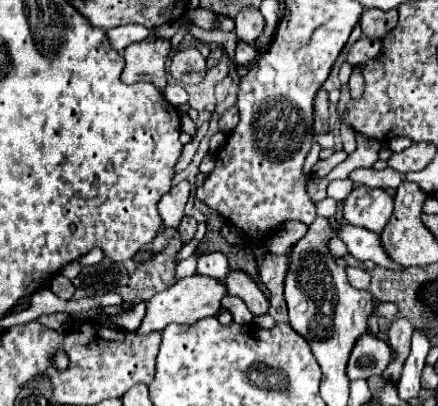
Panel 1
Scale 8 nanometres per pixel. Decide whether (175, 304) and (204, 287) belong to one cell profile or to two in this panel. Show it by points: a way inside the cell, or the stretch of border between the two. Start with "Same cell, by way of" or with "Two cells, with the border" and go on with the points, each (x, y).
Same cell, by way of (176, 305)

